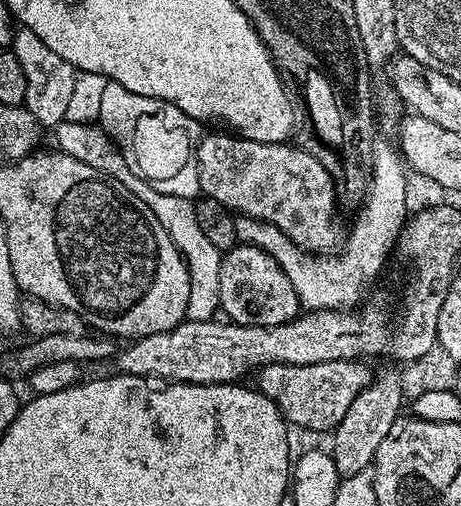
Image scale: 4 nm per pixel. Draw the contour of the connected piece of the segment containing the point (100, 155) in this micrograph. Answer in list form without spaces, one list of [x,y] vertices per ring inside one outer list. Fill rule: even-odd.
[[[64,119],[53,128],[53,135],[55,135],[54,146],[64,155],[82,161],[83,164],[89,165],[89,169],[97,169],[107,178],[115,180],[128,196],[145,201],[145,205],[153,209],[157,221],[161,221],[165,233],[169,233],[173,245],[183,254],[183,260],[187,266],[189,273],[187,319],[193,321],[214,319],[215,312],[220,310],[223,255],[202,235],[201,228],[197,226],[195,203],[182,193],[174,195],[171,191],[165,191],[169,189],[160,189],[156,184],[137,177],[137,173],[129,169],[117,144],[95,123],[77,124],[76,121]]]

